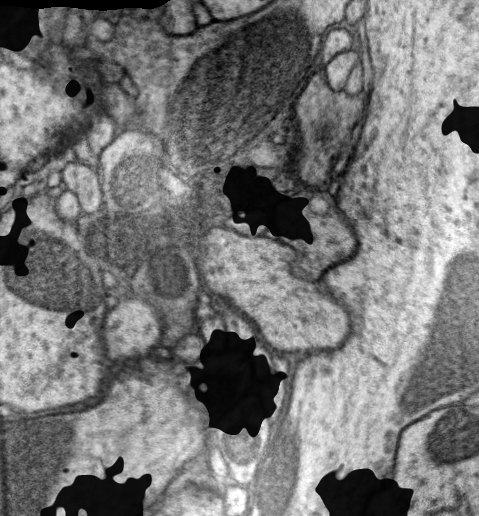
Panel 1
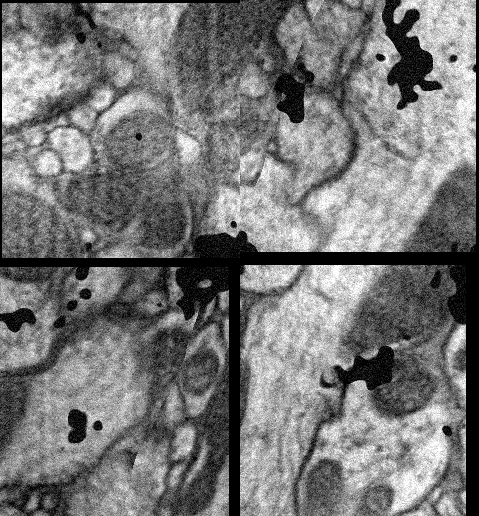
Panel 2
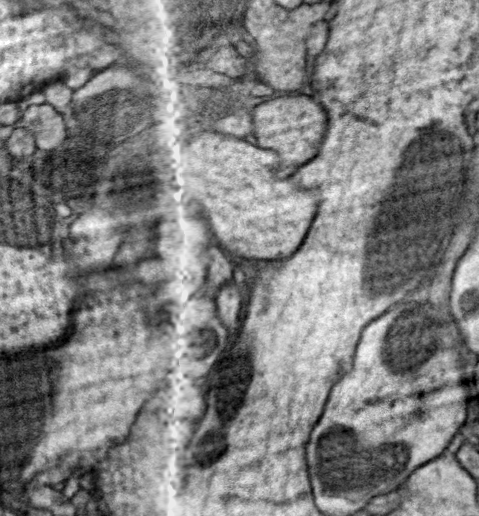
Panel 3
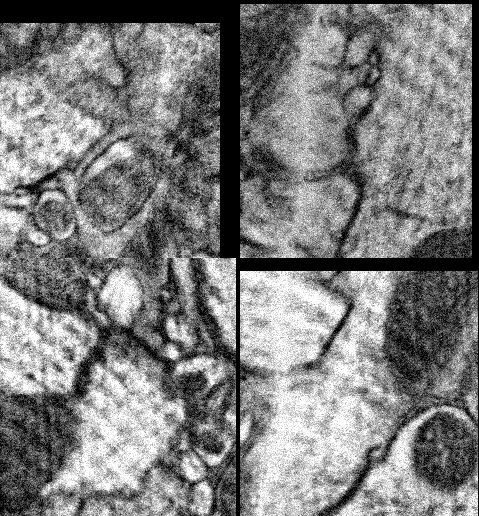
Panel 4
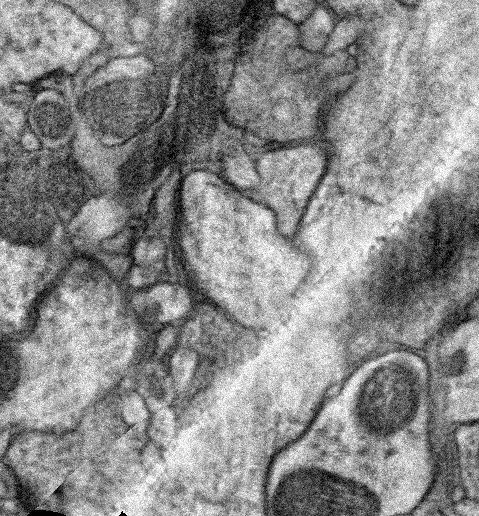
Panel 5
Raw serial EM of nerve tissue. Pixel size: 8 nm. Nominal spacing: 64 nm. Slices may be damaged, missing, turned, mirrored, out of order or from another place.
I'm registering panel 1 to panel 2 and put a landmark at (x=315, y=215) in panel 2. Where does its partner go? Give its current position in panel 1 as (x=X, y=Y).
(x=341, y=291)

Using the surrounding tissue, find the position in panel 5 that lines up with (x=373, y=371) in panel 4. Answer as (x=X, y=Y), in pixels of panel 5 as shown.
(x=348, y=307)

